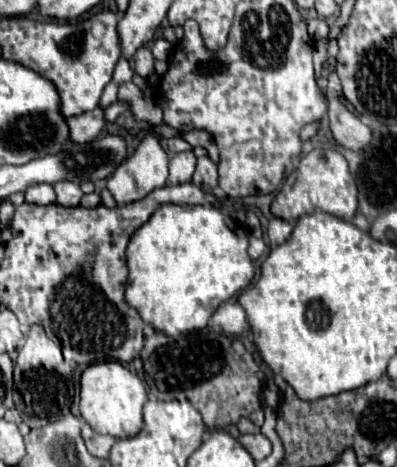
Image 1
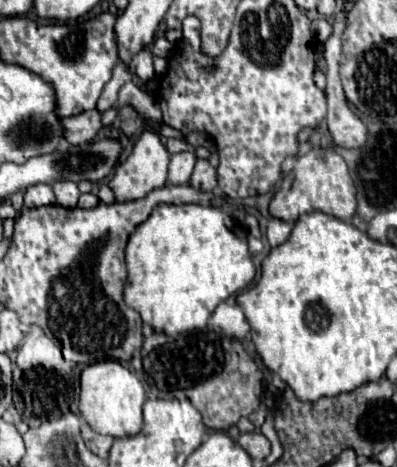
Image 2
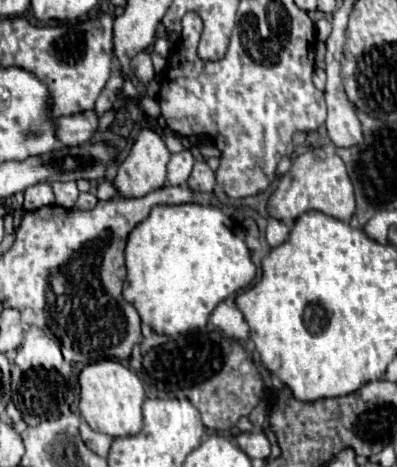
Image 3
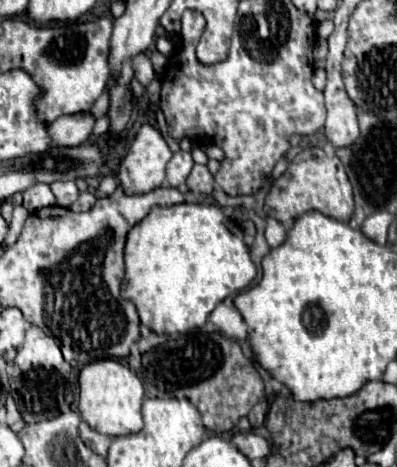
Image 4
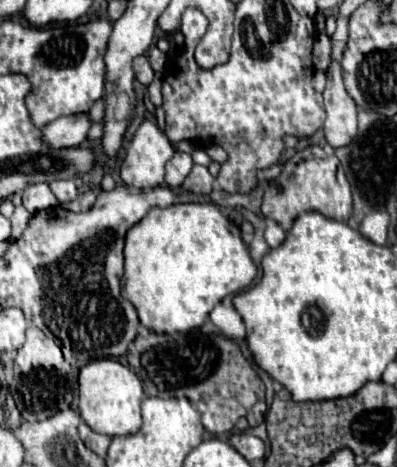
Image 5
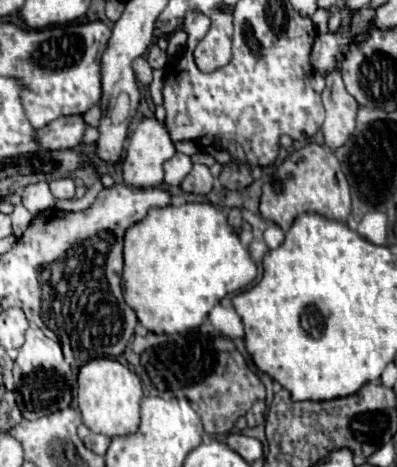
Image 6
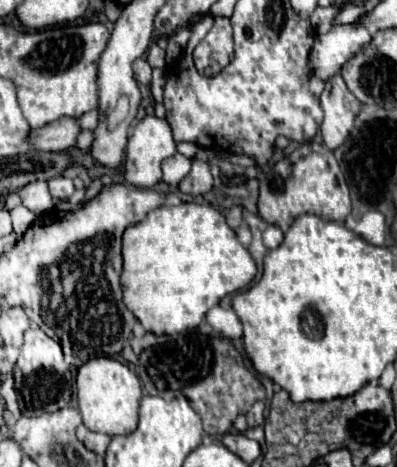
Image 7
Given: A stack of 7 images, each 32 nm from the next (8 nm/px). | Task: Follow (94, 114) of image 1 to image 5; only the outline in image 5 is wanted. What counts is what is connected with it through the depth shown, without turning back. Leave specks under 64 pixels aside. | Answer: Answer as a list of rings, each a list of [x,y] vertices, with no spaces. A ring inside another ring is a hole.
[[[80,114],[80,118],[60,116],[60,120],[44,126],[40,132],[44,132],[44,144],[50,148],[76,148],[86,142],[88,128],[90,120],[86,114]]]

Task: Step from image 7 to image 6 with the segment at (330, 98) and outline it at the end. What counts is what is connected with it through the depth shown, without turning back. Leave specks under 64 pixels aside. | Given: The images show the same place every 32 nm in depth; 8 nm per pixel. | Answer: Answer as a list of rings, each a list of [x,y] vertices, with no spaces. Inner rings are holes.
[[[338,70],[326,76],[322,104],[326,110],[326,120],[322,124],[324,142],[330,150],[336,150],[344,146],[352,136],[356,126],[356,112],[358,112],[356,98],[348,94]]]

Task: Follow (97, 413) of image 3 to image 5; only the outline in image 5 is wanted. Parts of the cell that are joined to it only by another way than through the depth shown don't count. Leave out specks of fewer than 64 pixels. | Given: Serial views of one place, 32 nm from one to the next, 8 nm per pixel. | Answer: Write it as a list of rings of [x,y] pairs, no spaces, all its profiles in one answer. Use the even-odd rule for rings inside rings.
[[[104,358],[92,360],[80,370],[78,378],[78,406],[82,420],[100,434],[106,436],[126,436],[134,434],[142,426],[140,402],[146,397],[156,397],[153,392],[145,392],[143,382],[128,366],[122,366],[118,360]]]

